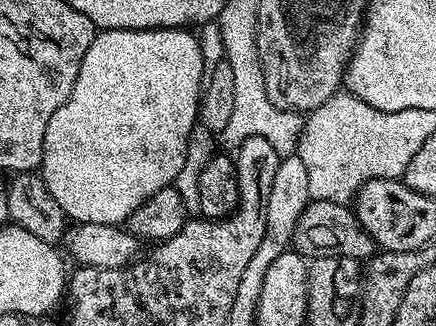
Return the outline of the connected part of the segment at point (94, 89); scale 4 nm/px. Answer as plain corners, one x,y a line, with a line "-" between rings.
106,28
98,31
79,66
79,74
67,102
63,102
63,106
59,106
55,114
51,114
42,138
39,175
45,181
47,190
51,190
51,198
55,198
70,221
79,224
122,225
128,221
132,212
139,210
139,206
147,202
147,198
151,198
151,194
170,187
176,181
179,170
183,170
185,159
191,155
189,135
192,134
193,127
196,129
199,124
197,107
201,105
201,90
207,75
207,63
205,64
205,56
201,53
201,44
191,33
192,31
183,28

